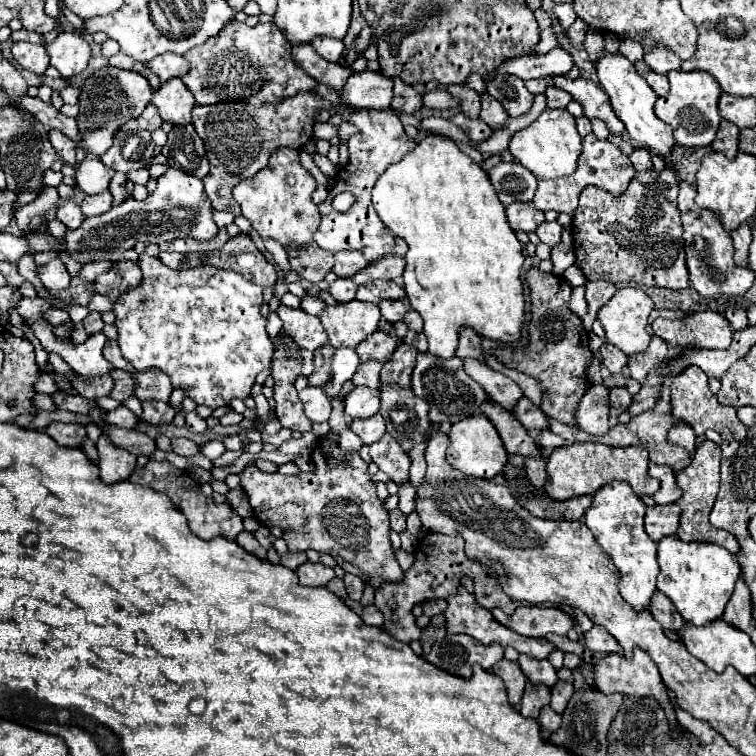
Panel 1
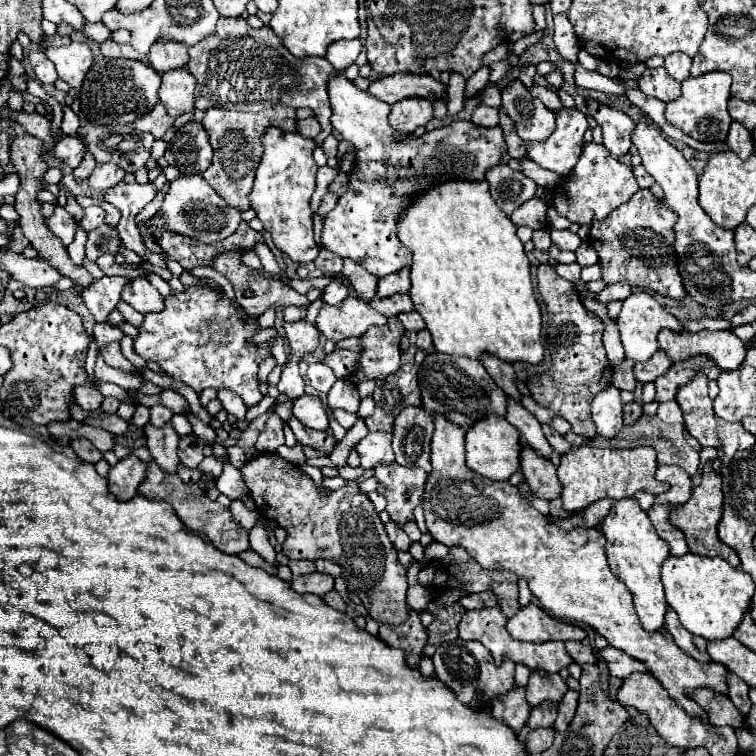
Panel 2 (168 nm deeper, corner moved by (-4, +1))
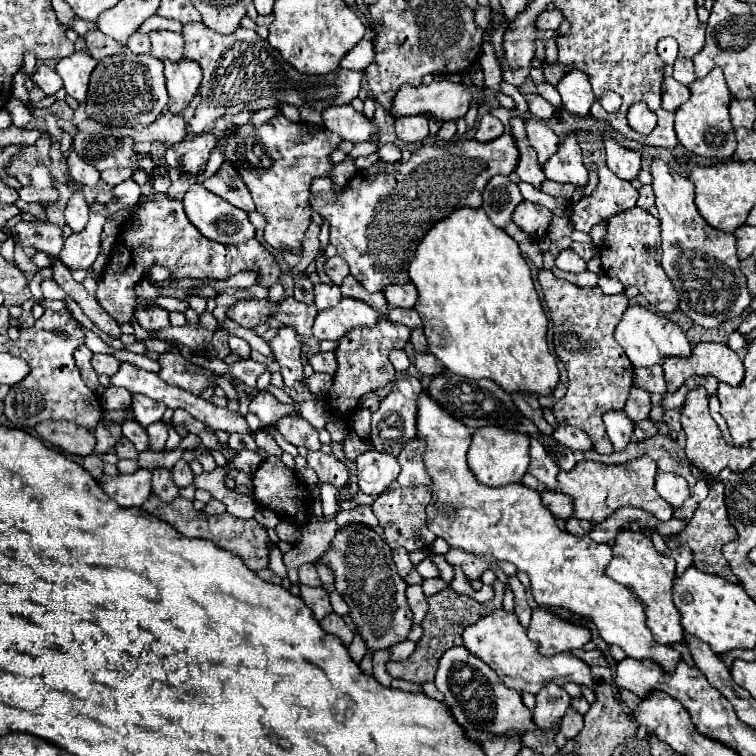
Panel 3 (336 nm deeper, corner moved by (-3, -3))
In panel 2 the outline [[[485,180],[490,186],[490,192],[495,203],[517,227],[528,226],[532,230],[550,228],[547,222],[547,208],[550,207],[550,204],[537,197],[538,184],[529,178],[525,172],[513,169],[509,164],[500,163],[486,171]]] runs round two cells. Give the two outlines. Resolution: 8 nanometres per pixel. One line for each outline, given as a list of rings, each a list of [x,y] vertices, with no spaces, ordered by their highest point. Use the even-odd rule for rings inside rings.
[[[497,164],[485,173],[492,198],[500,209],[511,216],[516,208],[537,197],[538,184],[525,172],[513,169],[509,164]]]
[[[535,197],[516,208],[509,218],[517,227],[528,226],[532,230],[549,229],[547,222],[548,207],[550,207],[550,204],[545,203],[539,197]]]

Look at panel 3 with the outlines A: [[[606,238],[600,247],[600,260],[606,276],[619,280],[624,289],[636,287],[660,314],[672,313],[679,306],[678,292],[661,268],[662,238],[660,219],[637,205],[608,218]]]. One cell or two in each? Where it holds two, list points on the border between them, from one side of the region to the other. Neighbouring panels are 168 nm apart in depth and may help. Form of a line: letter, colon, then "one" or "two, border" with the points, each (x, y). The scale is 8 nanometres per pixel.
A: one

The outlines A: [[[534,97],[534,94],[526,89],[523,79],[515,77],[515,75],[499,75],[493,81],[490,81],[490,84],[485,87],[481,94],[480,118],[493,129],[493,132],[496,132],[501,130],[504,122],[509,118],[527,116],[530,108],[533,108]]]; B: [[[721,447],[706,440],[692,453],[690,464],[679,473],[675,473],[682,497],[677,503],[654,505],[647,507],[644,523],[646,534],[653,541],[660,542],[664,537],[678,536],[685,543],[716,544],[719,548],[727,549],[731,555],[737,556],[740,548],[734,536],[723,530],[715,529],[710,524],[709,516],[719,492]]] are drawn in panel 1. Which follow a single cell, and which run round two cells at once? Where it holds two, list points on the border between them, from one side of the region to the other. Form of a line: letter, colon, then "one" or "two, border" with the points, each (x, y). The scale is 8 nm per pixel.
A: two, border (484, 90), (501, 105), (509, 117)
B: two, border (677, 503), (680, 510), (677, 535)

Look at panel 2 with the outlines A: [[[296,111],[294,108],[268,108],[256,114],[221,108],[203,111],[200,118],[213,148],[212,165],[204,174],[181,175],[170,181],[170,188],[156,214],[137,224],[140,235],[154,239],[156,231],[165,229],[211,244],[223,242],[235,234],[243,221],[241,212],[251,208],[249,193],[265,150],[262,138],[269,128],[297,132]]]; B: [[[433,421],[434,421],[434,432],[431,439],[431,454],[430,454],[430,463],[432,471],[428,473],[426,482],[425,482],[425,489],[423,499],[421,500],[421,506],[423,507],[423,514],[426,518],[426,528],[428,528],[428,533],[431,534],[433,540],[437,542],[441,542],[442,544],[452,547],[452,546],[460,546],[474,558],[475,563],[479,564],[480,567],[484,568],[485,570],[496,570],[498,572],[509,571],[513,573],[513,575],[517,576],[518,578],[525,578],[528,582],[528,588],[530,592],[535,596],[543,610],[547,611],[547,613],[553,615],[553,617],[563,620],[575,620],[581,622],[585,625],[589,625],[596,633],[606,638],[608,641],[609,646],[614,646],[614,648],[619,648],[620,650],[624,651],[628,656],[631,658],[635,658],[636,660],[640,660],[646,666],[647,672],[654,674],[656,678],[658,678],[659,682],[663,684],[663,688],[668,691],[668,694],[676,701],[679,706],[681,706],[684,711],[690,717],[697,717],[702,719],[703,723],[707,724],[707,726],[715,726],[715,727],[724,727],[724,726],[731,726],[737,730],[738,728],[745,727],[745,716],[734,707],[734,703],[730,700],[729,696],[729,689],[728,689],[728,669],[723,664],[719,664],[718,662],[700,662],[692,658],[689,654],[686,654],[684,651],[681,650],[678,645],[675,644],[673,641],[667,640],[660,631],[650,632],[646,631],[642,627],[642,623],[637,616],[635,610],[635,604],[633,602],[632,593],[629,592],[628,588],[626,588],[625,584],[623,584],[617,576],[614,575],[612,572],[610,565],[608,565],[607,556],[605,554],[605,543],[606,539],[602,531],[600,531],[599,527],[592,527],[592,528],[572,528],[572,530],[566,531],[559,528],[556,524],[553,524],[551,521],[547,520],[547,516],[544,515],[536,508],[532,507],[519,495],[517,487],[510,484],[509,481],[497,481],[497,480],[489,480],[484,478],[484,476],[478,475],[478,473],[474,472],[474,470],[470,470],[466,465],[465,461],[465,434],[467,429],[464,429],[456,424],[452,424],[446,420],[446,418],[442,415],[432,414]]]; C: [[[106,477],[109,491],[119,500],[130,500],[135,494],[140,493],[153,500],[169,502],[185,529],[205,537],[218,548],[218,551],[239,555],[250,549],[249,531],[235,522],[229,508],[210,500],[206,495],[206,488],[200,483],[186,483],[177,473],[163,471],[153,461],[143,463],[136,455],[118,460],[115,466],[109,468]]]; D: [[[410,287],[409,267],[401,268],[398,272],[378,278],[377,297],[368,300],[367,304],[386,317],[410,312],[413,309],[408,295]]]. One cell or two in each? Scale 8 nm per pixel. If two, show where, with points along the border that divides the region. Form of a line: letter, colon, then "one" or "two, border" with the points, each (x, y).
A: two, border (200, 175), (229, 205), (237, 207), (241, 211)
B: two, border (727, 696), (724, 693), (705, 687), (696, 689), (690, 695), (704, 710), (712, 725)
C: two, border (147, 463), (145, 476), (137, 486), (138, 492)
D: two, border (407, 293), (397, 292), (383, 298), (377, 297)

